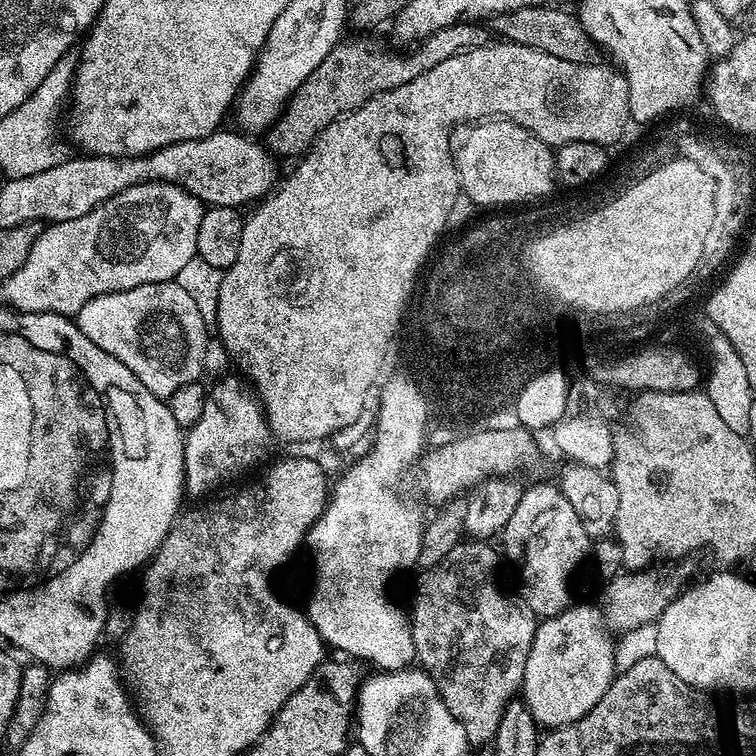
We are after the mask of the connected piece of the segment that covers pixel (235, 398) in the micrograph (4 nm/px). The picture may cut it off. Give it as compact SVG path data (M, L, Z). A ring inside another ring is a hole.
M239 375L236 376L228 376L210 388L202 418L187 429L184 438L184 491L189 497L204 496L219 484L250 471L255 464L263 465L269 459L268 451L274 445L272 428L255 391Z

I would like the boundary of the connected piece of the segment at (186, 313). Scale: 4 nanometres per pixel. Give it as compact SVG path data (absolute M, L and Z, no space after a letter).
M175 280L143 284L130 290L96 296L82 306L82 310L76 313L74 319L82 334L86 334L86 338L90 338L94 346L118 358L118 362L122 362L122 366L126 366L126 370L130 370L134 378L138 378L138 382L142 382L142 386L146 386L146 390L150 390L150 394L158 398L171 398L180 389L201 379L204 359L208 356L210 330L203 324L193 299Z

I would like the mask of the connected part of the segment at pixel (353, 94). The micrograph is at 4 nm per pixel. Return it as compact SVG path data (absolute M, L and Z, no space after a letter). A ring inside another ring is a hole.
M459 20L456 24L438 30L433 36L419 41L411 50L400 50L404 52L391 52L378 41L371 40L372 36L368 34L350 36L341 39L334 50L330 50L326 58L322 58L322 66L318 66L318 70L314 70L314 74L310 74L310 78L306 78L306 82L302 82L302 86L298 86L296 93L288 99L284 113L266 133L269 152L277 157L299 157L320 139L322 129L347 112L358 110L363 104L370 102L370 98L386 90L398 90L398 86L414 82L418 74L434 70L438 62L446 62L446 58L454 58L454 54L485 48L490 42L489 29L483 23L466 20Z

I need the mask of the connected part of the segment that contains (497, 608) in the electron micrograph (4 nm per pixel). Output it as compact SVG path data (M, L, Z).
M462 540L454 545L447 555L443 557L432 568L425 569L416 586L416 598L413 608L410 608L410 626L416 652L417 663L435 682L440 697L446 704L446 708L454 714L456 720L463 726L466 732L469 745L476 747L480 744L491 743L497 732L503 710L507 703L512 700L521 689L524 681L526 658L529 657L530 646L533 645L534 634L536 633L539 619L536 617L530 606L527 606L525 600L519 593L506 592L495 585L496 569L500 566L500 556L495 548L490 546L487 541Z

